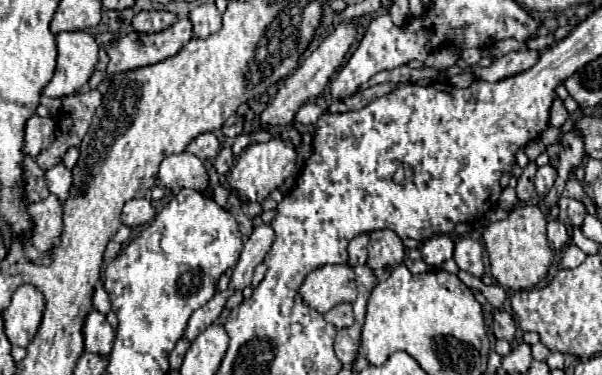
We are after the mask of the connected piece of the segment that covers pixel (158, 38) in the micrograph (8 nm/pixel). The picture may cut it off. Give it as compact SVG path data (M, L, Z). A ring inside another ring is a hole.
M178 19L172 27L168 27L164 31L158 31L158 33L150 33L150 35L130 29L126 35L112 41L110 47L106 49L106 53L110 57L108 67L106 67L106 85L112 83L112 77L116 73L124 73L124 71L132 71L132 69L138 69L138 67L154 65L154 63L160 63L160 61L164 61L168 57L174 57L190 39L192 39L192 23L190 23L190 19Z

